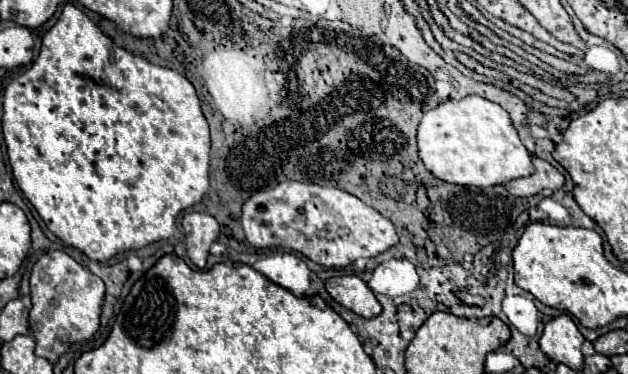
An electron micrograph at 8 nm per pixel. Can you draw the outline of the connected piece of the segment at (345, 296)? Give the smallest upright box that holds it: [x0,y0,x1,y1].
[326,276,382,318]

